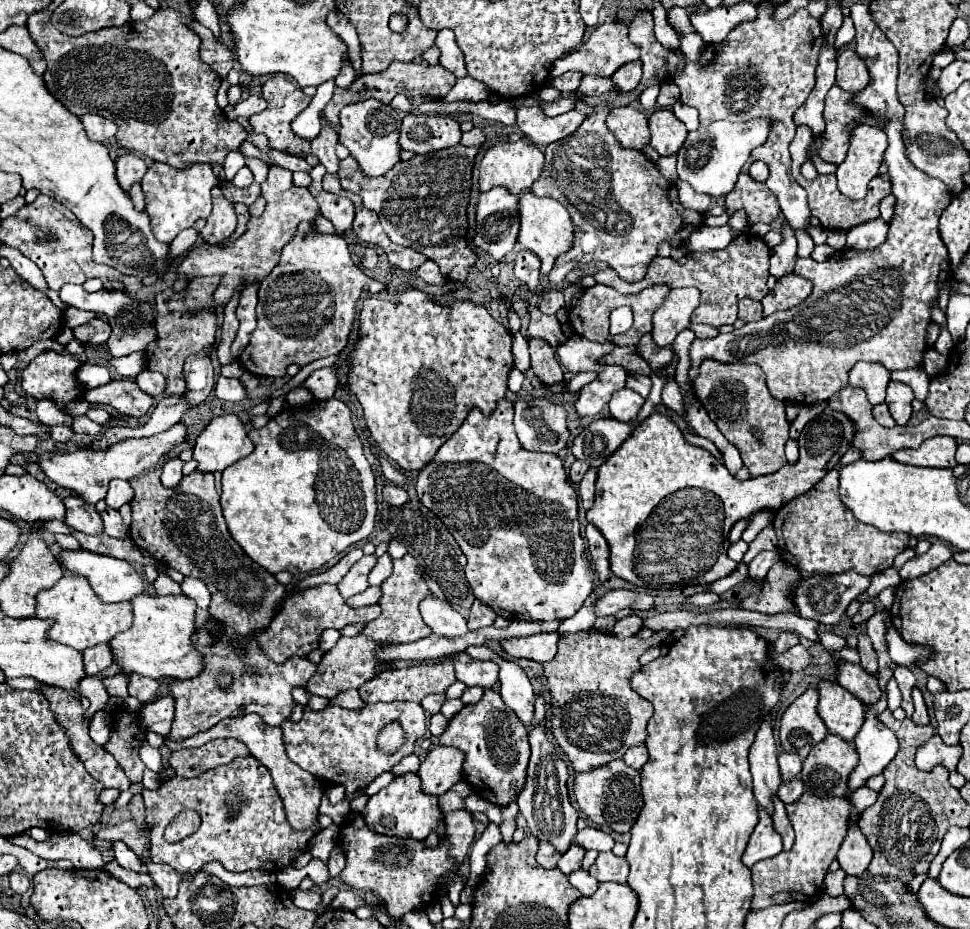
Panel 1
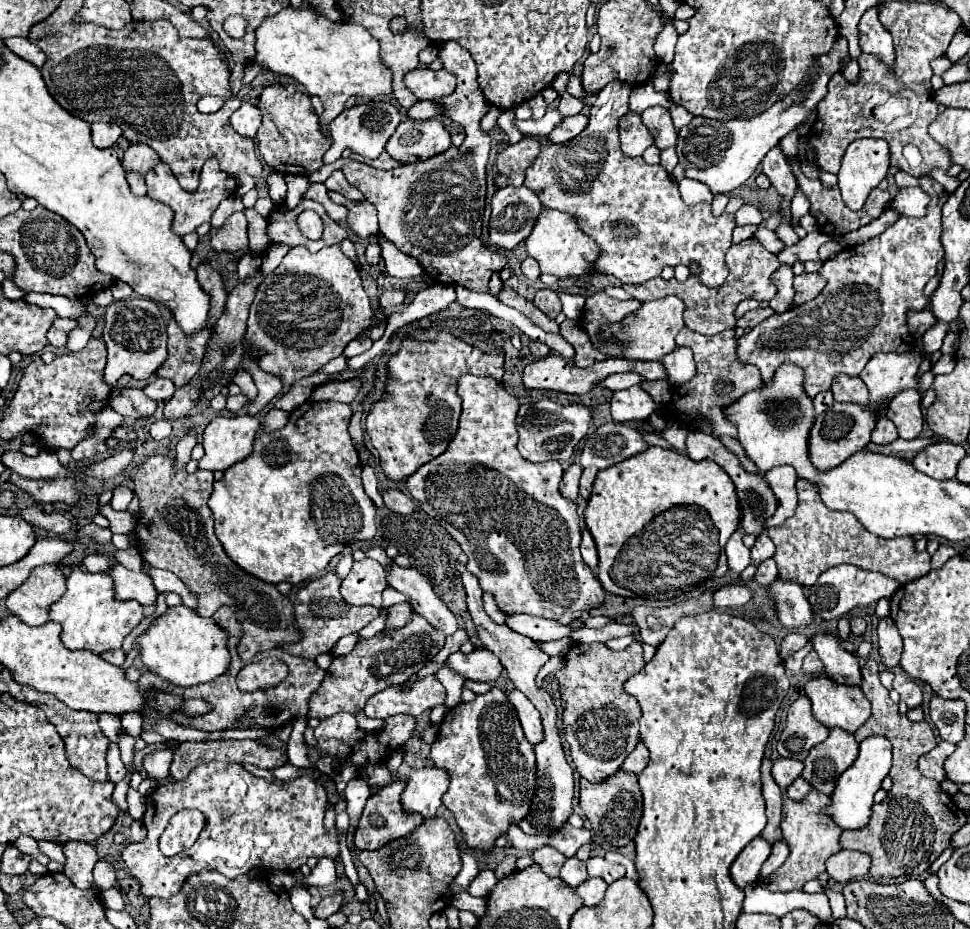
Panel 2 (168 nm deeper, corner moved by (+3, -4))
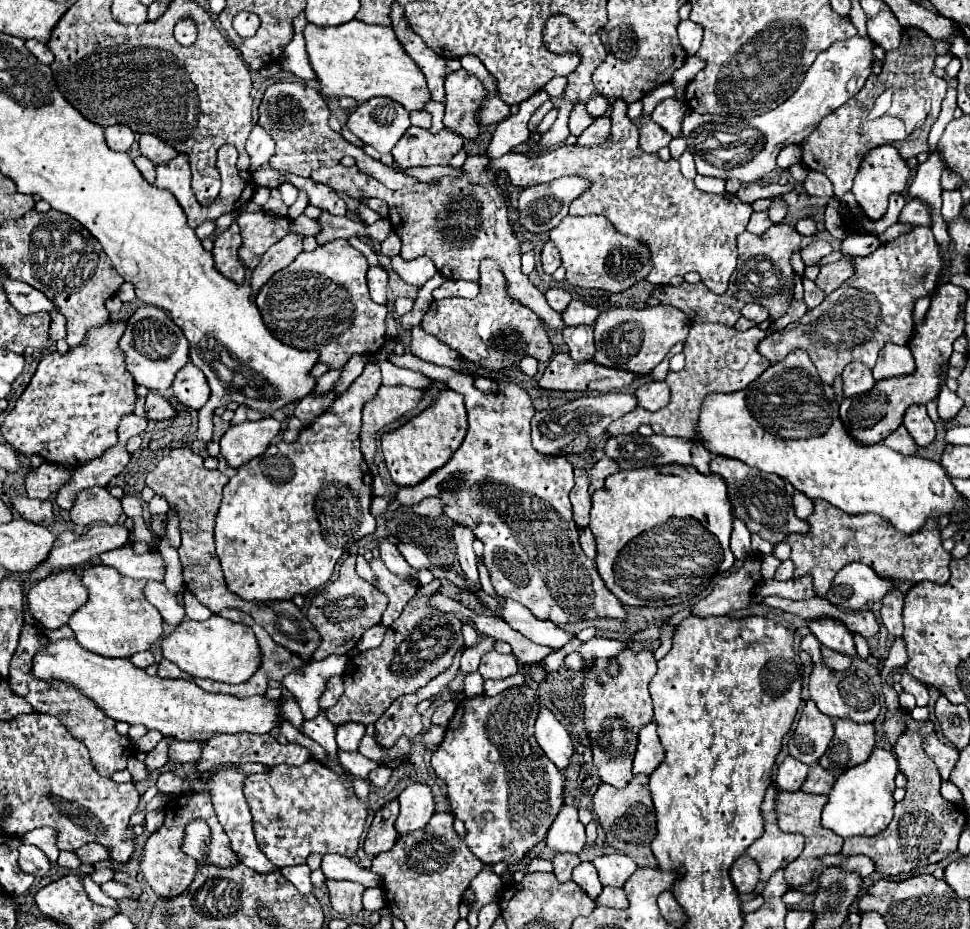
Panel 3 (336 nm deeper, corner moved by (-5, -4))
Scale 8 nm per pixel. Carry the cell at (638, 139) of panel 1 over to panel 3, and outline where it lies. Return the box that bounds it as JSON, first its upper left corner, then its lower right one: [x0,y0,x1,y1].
[640,121,672,153]

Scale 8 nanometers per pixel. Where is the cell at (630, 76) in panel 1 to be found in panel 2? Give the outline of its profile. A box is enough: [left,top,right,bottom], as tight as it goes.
[524,81,736,287]

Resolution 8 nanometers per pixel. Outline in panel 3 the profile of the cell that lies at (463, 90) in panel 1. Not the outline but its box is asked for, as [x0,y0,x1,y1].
[410,111,432,129]

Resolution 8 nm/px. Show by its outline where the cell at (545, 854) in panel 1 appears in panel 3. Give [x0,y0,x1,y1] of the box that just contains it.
[552,853,580,883]

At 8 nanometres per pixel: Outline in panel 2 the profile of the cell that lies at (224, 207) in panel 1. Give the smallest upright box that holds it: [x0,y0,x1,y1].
[210,213,248,257]

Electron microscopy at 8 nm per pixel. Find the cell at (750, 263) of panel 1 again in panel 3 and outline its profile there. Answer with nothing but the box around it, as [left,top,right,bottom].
[652,223,802,327]

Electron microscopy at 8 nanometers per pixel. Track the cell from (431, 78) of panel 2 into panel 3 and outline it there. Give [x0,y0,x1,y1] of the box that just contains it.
[443,69,486,139]

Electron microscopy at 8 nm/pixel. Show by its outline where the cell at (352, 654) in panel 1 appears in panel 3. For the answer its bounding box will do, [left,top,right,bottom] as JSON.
[324,597,464,725]

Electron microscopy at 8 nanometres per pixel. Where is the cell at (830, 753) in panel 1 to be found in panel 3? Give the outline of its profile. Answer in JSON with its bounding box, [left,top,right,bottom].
[820,719,874,779]

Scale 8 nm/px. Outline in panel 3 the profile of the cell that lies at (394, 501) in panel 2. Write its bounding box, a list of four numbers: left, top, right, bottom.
[412,497,442,517]

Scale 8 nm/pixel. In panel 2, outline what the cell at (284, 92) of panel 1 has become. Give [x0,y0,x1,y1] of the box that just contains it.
[258,83,332,175]

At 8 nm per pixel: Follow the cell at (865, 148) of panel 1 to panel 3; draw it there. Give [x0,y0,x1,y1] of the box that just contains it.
[852,145,910,219]

